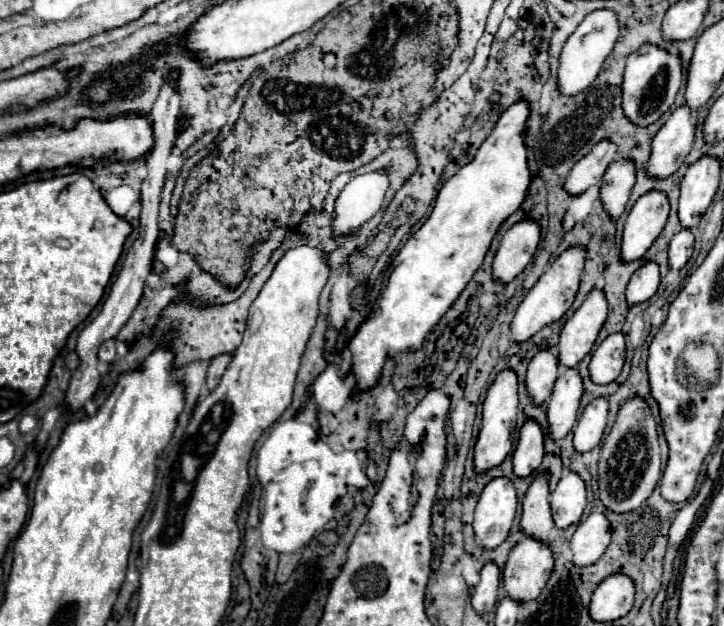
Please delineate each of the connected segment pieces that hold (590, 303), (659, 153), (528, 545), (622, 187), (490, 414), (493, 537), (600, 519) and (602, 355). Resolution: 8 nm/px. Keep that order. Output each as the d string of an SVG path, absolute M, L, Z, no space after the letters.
M594 287L574 315L564 323L558 343L558 361L564 367L576 367L584 355L590 353L596 337L606 321L608 303L606 293Z
M686 103L672 111L652 141L652 155L648 161L650 177L668 177L682 165L694 143L694 129L694 117Z
M524 537L510 551L504 567L504 589L516 601L536 599L552 575L554 557L548 543Z
M616 159L608 165L604 177L602 177L602 189L600 199L604 203L604 209L618 219L620 213L626 209L626 203L630 199L630 191L634 187L634 163L630 159Z
M502 369L492 387L486 393L484 405L482 405L482 427L474 449L474 465L476 471L484 473L496 465L500 465L506 455L512 451L512 439L516 431L516 415L518 415L518 375L514 369Z
M494 477L482 491L474 513L474 531L482 547L498 547L512 527L518 509L516 487L508 477Z
M592 511L584 521L580 521L570 541L570 547L574 553L574 559L572 559L574 565L584 567L584 565L596 563L602 557L602 553L608 549L610 537L612 537L612 531L606 515L600 511Z
M622 333L608 335L596 349L590 361L590 379L598 385L612 383L624 365L626 359L626 343Z

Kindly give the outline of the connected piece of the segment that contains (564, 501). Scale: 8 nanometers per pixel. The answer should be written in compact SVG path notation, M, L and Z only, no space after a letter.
M568 471L558 487L554 489L554 495L550 493L550 505L552 505L552 515L554 523L558 527L568 527L572 523L578 523L582 517L582 511L586 507L586 483L584 479Z

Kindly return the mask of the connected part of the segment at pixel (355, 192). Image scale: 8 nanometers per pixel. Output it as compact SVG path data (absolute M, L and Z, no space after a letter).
M366 173L354 177L336 201L334 229L338 233L358 229L370 217L374 217L384 201L388 177L380 173Z

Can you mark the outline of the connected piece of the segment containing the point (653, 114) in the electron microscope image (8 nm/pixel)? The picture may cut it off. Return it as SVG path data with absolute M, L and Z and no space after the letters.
M646 43L634 51L626 61L622 83L622 107L626 117L636 125L650 125L662 113L670 109L682 83L682 61L676 53L670 53L658 45Z

